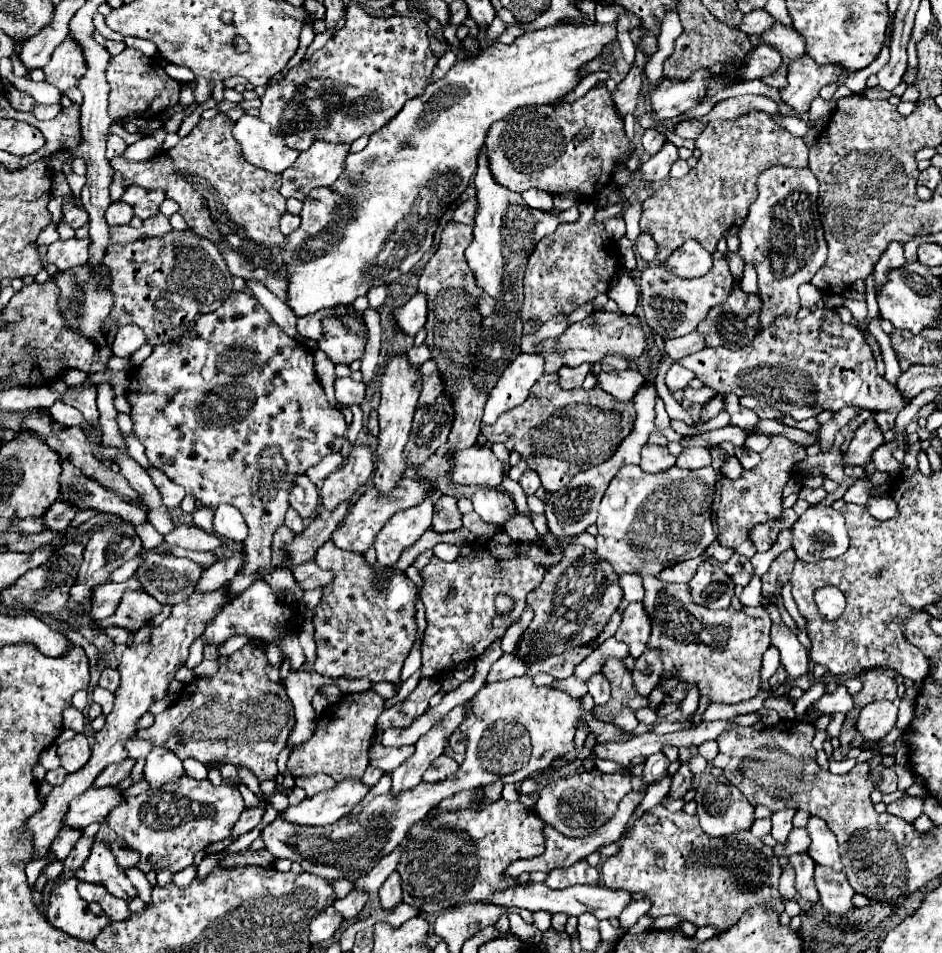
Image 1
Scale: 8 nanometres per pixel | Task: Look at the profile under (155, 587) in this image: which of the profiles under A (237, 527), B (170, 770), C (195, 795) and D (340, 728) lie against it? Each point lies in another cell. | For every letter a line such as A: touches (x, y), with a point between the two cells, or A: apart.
A: apart
B: apart
C: apart
D: apart

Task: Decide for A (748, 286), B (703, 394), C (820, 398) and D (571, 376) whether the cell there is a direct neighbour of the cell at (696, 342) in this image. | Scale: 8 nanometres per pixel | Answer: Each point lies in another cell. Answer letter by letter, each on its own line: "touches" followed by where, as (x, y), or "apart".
A: apart
B: apart
C: touches (692, 352)
D: apart

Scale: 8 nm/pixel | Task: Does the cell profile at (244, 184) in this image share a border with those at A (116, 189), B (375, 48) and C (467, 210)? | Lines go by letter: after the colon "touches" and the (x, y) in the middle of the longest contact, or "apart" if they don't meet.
A: touches (119, 174)
B: apart
C: apart

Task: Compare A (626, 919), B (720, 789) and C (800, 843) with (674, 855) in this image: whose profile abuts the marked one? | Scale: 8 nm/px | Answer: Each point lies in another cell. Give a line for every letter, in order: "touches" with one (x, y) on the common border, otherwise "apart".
A: touches (650, 906)
B: touches (716, 836)
C: touches (775, 853)

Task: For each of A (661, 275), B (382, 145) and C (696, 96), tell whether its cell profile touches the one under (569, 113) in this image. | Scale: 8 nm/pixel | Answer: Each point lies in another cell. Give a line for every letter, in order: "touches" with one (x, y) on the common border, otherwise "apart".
A: apart
B: touches (507, 115)
C: apart

